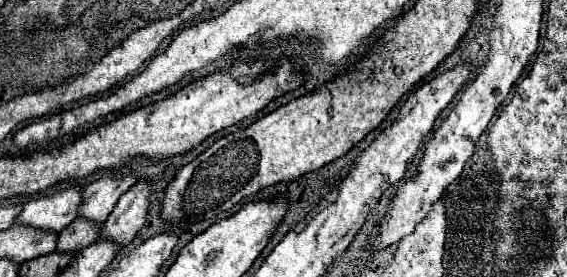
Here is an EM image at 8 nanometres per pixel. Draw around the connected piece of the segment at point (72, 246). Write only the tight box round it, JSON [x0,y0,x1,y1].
[55,220,101,254]

